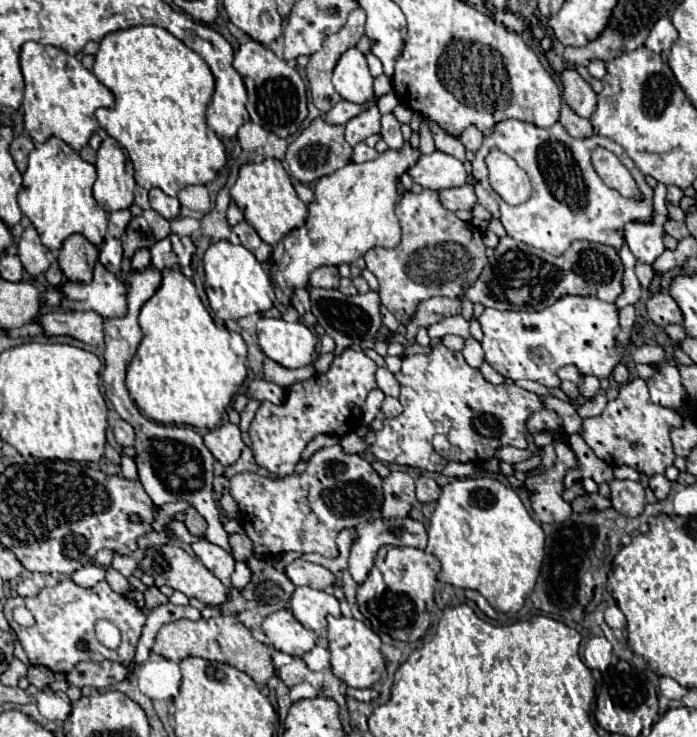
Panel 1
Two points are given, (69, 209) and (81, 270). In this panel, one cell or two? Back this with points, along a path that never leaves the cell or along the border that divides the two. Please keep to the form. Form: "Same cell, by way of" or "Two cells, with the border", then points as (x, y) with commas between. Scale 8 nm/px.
Two cells, with the border (57, 253), (61, 249), (63, 242), (73, 234), (82, 234), (91, 244), (98, 247)

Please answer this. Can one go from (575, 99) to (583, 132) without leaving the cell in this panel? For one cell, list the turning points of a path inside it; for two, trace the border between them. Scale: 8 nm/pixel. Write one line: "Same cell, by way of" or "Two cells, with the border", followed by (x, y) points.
Two cells, with the border (563, 102), (567, 104), (567, 106), (569, 106), (571, 110), (574, 110), (579, 116), (589, 119)

